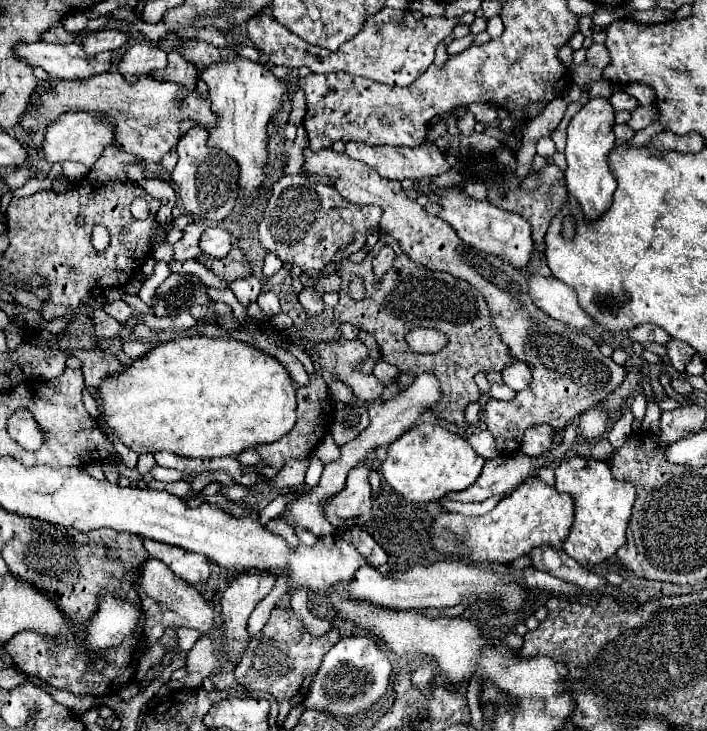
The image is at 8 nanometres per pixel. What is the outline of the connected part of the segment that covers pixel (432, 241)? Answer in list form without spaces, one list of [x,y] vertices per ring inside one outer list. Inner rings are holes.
[[[304,148],[302,156],[302,170],[306,174],[328,178],[328,182],[334,184],[340,196],[348,202],[378,204],[384,210],[380,228],[398,240],[400,248],[408,254],[410,260],[430,270],[442,270],[464,278],[486,296],[486,302],[494,312],[494,328],[500,332],[502,342],[510,348],[512,356],[528,364],[532,370],[530,388],[516,392],[516,396],[506,404],[488,400],[484,406],[484,422],[496,438],[498,454],[512,456],[514,442],[522,444],[528,426],[548,424],[554,430],[564,430],[562,426],[566,422],[578,418],[588,408],[598,406],[622,384],[626,378],[624,366],[618,366],[612,358],[604,358],[590,336],[584,332],[574,332],[558,320],[552,320],[532,302],[528,294],[528,272],[510,268],[510,264],[498,260],[498,256],[484,256],[484,252],[478,252],[470,246],[466,246],[464,252],[464,244],[454,228],[450,228],[450,224],[446,224],[442,218],[428,216],[428,212],[418,206],[418,202],[410,200],[402,192],[400,182],[382,178],[378,172],[374,172],[374,168],[350,158],[346,152],[334,152],[332,148],[326,148],[324,152],[312,152],[310,148]]]

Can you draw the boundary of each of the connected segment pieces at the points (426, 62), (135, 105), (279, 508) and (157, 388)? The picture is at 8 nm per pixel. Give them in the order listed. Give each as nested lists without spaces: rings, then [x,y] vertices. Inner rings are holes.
[[[382,8],[370,20],[366,20],[366,26],[362,32],[358,32],[352,40],[344,42],[336,52],[306,44],[302,38],[294,36],[290,30],[286,30],[266,12],[252,16],[248,20],[246,32],[248,32],[248,40],[258,50],[268,54],[270,62],[276,66],[290,66],[290,68],[308,66],[312,72],[322,72],[322,74],[348,72],[348,74],[358,74],[358,76],[364,76],[370,80],[390,84],[390,86],[410,86],[432,64],[436,46],[446,36],[452,34],[456,24],[460,24],[458,16],[450,18],[450,20],[432,18],[432,16],[416,20],[412,16],[412,12]]]
[[[106,72],[98,74],[90,80],[64,80],[56,82],[52,80],[52,92],[46,92],[42,98],[32,98],[34,114],[24,116],[20,126],[26,128],[28,132],[38,132],[52,124],[62,112],[94,112],[94,114],[108,114],[114,118],[116,124],[116,144],[124,152],[134,152],[134,156],[142,158],[148,164],[160,164],[162,156],[170,152],[180,142],[180,122],[184,120],[194,120],[204,126],[216,126],[218,116],[210,108],[210,96],[200,96],[196,90],[186,90],[182,102],[178,100],[178,90],[180,84],[174,82],[160,82],[154,80],[152,76],[144,74],[138,76],[136,82],[126,82],[120,72]]]
[[[278,496],[278,498],[274,498],[262,512],[260,512],[260,516],[258,516],[258,520],[262,522],[262,524],[268,524],[268,520],[272,520],[272,518],[276,518],[276,516],[280,516],[282,512],[284,512],[284,508],[286,508],[286,500],[284,500],[284,496]]]
[[[192,336],[158,344],[122,374],[104,380],[98,394],[104,398],[104,420],[136,454],[168,450],[190,458],[236,456],[258,444],[276,442],[296,424],[296,384],[286,366],[234,338]]]

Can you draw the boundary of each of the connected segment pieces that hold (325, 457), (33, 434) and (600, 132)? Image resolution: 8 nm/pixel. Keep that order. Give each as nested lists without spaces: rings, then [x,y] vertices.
[[[326,434],[326,436],[320,440],[320,444],[316,446],[314,456],[318,456],[324,464],[326,464],[326,462],[332,462],[332,460],[336,460],[336,458],[340,456],[340,446],[332,440],[330,434]]]
[[[22,408],[8,420],[8,432],[24,450],[38,450],[42,446],[42,432],[36,420]]]
[[[594,98],[584,104],[568,124],[568,144],[566,144],[566,188],[568,196],[578,202],[586,220],[598,220],[612,204],[612,194],[616,190],[616,176],[610,170],[608,156],[614,150],[614,108],[606,98]]]

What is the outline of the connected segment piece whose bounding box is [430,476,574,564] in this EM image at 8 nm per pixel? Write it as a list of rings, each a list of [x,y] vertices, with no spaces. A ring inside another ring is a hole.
[[[538,476],[522,482],[510,496],[504,496],[492,512],[486,516],[464,516],[442,512],[432,522],[432,542],[442,554],[470,556],[472,560],[488,560],[510,564],[512,560],[528,554],[536,546],[562,548],[568,530],[574,522],[574,500],[568,494],[558,492],[554,486],[548,486]]]

